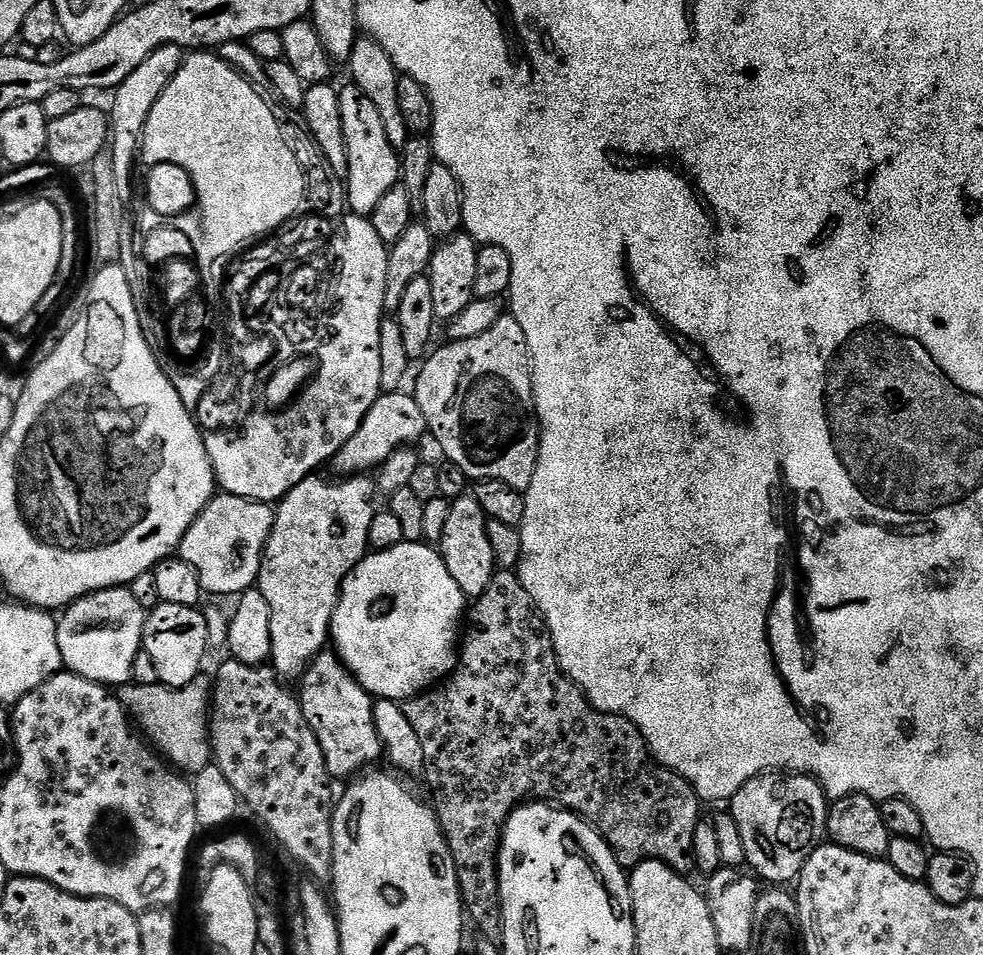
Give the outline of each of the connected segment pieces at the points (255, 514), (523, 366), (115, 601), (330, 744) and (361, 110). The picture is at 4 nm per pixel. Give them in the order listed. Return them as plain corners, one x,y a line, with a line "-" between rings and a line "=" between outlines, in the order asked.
217,494
202,514
198,514
190,530
186,530
178,549
179,559
194,566
198,582
209,597
239,597
241,592
247,592
259,581
260,564
264,560
264,548
272,533
275,517
273,505
=
505,314
484,334
479,334
474,338
466,338
465,340
453,340
446,344
445,348
438,349
439,347
437,347
435,351
419,365
419,368
421,367
420,373
416,376
414,395
428,423
430,436
436,439
437,446
444,451
443,459
447,461
447,463
458,466
458,470
462,470
468,475
469,481
497,480
506,486
510,486
514,490
518,490
522,493
527,492
530,482
534,478
536,459
538,458
538,450
540,449
540,420
536,416
536,399
532,393
532,359
528,356
526,334
522,334
522,326
518,326
518,322
511,314
=
128,586
98,590
69,604
56,625
58,650
62,650
64,668
95,684
119,686
129,683
134,658
144,643
145,619
146,610
138,606
=
325,650
312,659
312,665
298,681
298,699
306,722
310,722
310,730
318,738
318,746
322,746
329,776
347,781
372,766
367,764
381,759
378,730
374,730
373,697
352,677
335,651
=
345,83
345,88
339,89
340,109
342,110
342,134
346,138
346,154
348,155
348,174
346,177
346,204
357,216
371,217
374,206
378,206
386,190
390,190
395,184
401,183
400,160
398,149
390,146
390,138
386,138
386,130
382,126
382,117
378,115
378,110
362,90
358,90
355,84

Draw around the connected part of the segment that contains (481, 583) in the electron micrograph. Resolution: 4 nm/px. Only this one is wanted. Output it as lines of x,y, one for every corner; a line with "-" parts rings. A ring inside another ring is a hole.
465,494
451,501
446,531
442,534
438,551
446,562
446,570
450,570
450,578
458,582
458,586
468,598
482,595
498,571
496,548
492,545
492,536
488,533
488,528
490,529
490,521
485,516
482,506
478,506
475,495

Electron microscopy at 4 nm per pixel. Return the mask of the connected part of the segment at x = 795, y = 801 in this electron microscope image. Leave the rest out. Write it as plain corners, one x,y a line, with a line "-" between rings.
803,774
756,776
746,782
742,790
731,793
731,804
730,814
746,848
747,867
752,867
761,881
769,880
772,886
795,881
828,826
830,801
820,789
820,783

